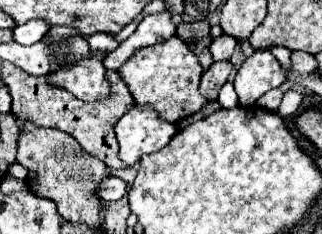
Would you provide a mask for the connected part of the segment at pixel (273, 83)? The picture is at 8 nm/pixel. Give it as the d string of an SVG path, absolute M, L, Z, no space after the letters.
M256 50L248 56L236 72L234 88L242 106L254 106L272 88L278 88L286 80L284 70L270 50Z

